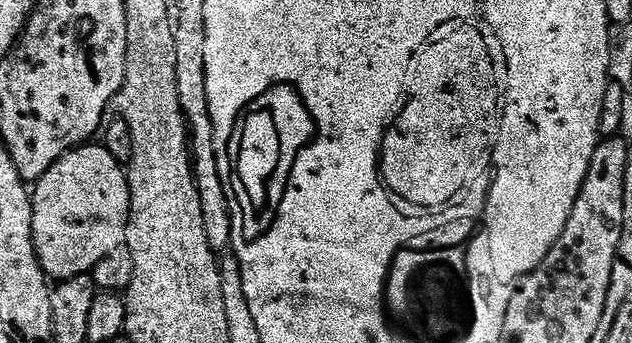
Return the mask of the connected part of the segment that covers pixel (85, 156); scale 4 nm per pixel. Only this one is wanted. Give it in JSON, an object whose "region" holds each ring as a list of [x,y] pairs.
{"region":[[[89,142],[84,146],[78,146],[72,152],[65,153],[60,160],[49,167],[46,176],[42,176],[36,181],[33,197],[33,245],[37,251],[37,260],[41,264],[41,269],[50,281],[60,282],[70,280],[76,276],[83,276],[92,273],[96,264],[103,261],[107,255],[111,254],[117,247],[125,244],[125,227],[129,225],[129,177],[126,169],[119,163],[115,162],[115,158],[111,158],[111,154],[100,143]]]}

